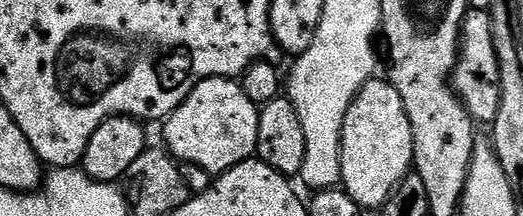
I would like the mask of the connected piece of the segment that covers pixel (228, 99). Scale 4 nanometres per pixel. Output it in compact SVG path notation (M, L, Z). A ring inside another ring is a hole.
M208 77L194 87L191 95L187 95L187 99L170 117L164 118L164 125L164 144L178 162L195 163L195 167L203 167L203 171L211 175L220 175L228 169L235 168L239 163L250 160L256 154L259 139L259 107L251 99L247 99L236 80L228 77Z

